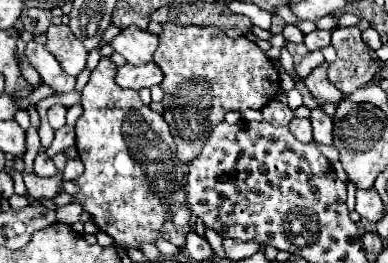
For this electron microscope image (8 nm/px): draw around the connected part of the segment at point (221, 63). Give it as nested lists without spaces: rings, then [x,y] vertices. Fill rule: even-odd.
[[[162,24],[154,62],[164,72],[164,80],[160,84],[164,90],[164,120],[170,126],[172,138],[178,146],[178,158],[182,162],[190,162],[200,154],[212,128],[224,120],[228,110],[262,110],[280,90],[278,68],[262,48],[246,36],[228,38],[214,26]]]

